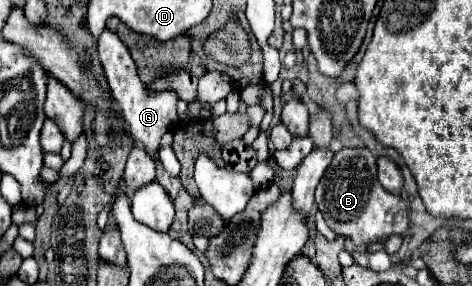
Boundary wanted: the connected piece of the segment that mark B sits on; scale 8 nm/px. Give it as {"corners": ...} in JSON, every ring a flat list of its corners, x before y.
{"corners":[[342,148,334,154,320,184,316,186,316,206,338,236,348,238,356,248,368,248,370,244,386,242,392,234,404,234,408,230,408,206,398,196,402,190,404,178,390,158,378,158,376,178,376,158,368,148]]}

